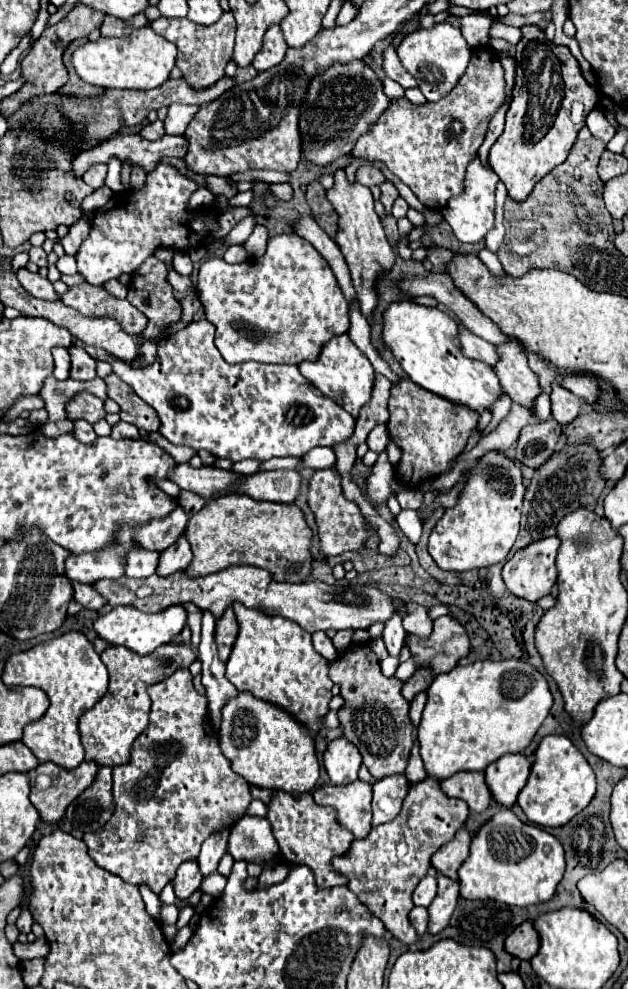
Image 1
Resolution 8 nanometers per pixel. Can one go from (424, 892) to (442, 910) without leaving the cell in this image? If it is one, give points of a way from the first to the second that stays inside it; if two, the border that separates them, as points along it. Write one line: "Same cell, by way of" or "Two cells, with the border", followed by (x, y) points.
Two cells, with the border (427, 908), (429, 907), (429, 905), (431, 905), (433, 899), (435, 899), (435, 897), (437, 896), (438, 883), (435, 871)

